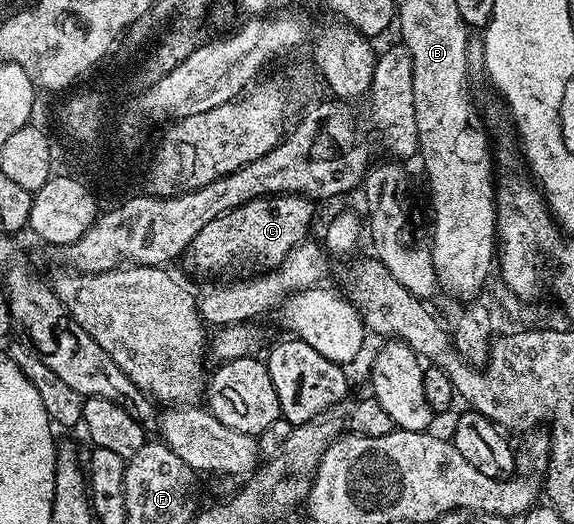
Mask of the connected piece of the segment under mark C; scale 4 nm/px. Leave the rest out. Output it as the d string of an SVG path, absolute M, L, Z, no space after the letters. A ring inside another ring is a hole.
M270 194L233 207L231 211L210 220L193 237L185 251L187 266L199 274L211 274L222 266L256 258L264 262L264 267L277 267L308 237L307 229L315 218L315 208L316 203L302 194Z

